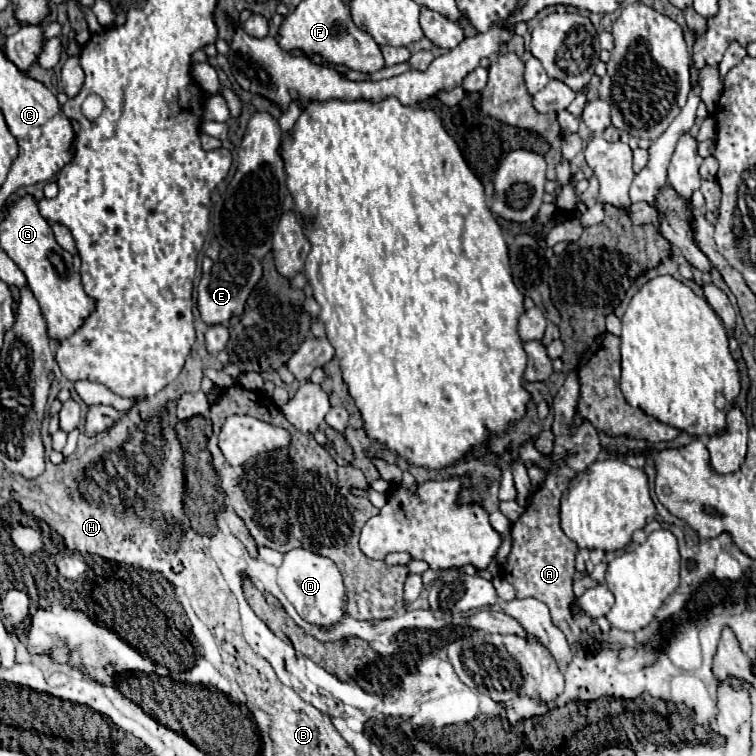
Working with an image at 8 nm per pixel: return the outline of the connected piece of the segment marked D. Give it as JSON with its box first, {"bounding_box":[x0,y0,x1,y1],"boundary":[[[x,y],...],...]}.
{"bounding_box":[279,549,345,629],"boundary":[[[295,549],[285,553],[283,565],[279,567],[279,587],[295,607],[295,611],[311,625],[321,629],[331,629],[339,625],[345,615],[345,585],[337,565],[321,555],[315,555],[307,549]]]}

